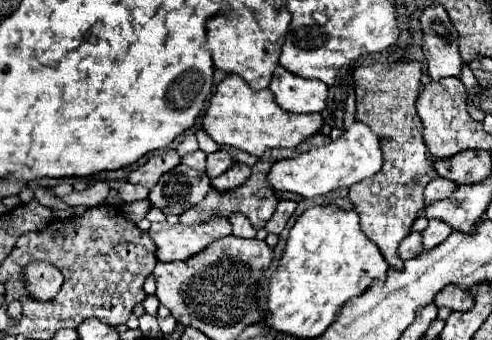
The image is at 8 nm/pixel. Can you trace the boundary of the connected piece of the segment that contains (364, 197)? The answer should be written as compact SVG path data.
M395 62L395 64L371 64L355 68L355 94L357 94L357 120L367 124L381 140L385 166L368 180L349 188L349 200L355 212L361 216L361 230L371 242L375 242L395 270L403 270L403 260L397 254L399 242L411 232L413 222L425 208L423 190L431 180L433 166L427 158L427 146L423 142L423 124L415 110L415 100L423 88L423 72L417 62Z

